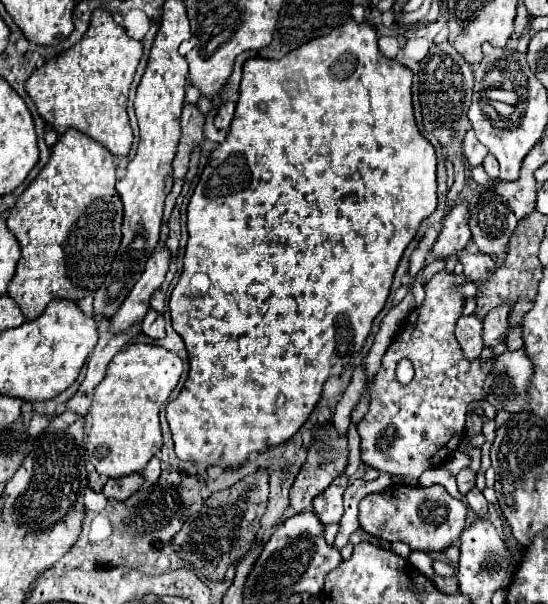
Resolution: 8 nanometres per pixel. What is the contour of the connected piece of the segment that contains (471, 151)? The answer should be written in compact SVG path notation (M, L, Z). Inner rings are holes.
M467 131L465 139L463 139L463 153L465 153L465 157L467 157L467 163L469 163L471 167L477 167L477 165L483 163L483 159L487 157L489 151L477 141L477 137L475 137L473 131Z

